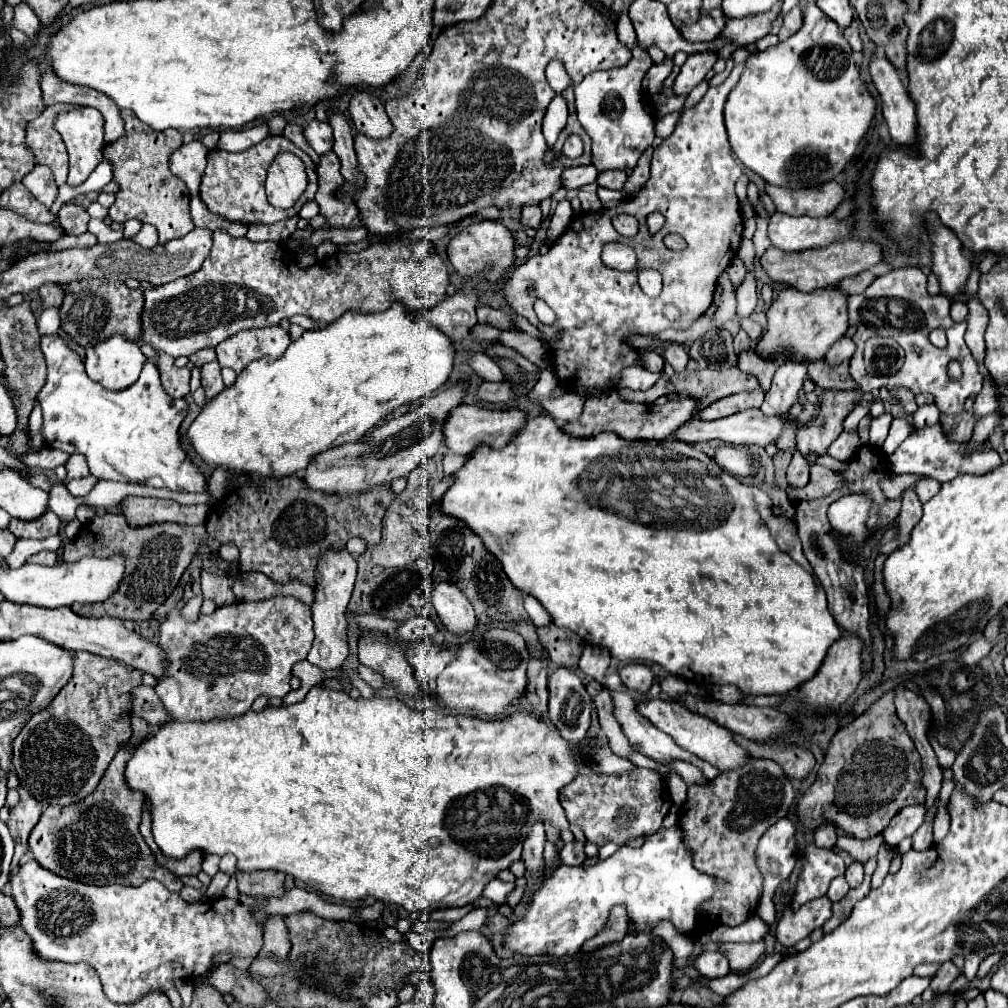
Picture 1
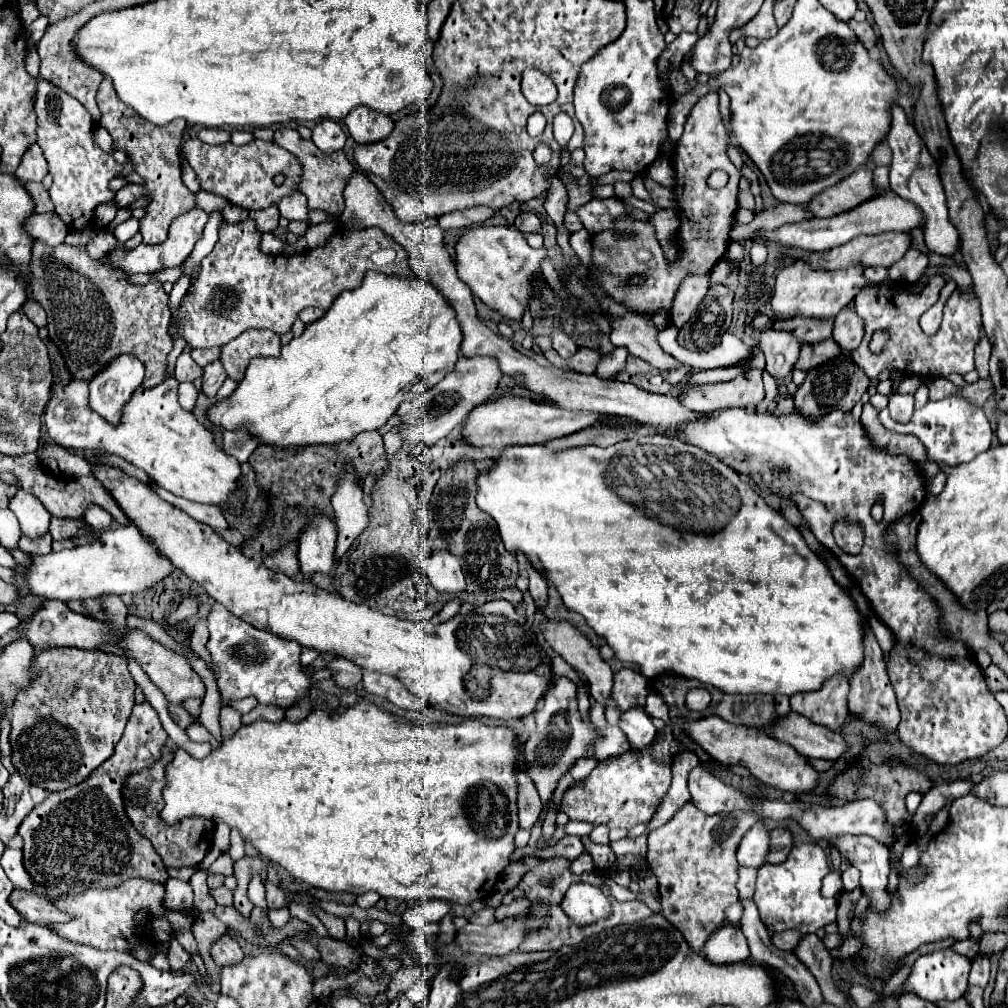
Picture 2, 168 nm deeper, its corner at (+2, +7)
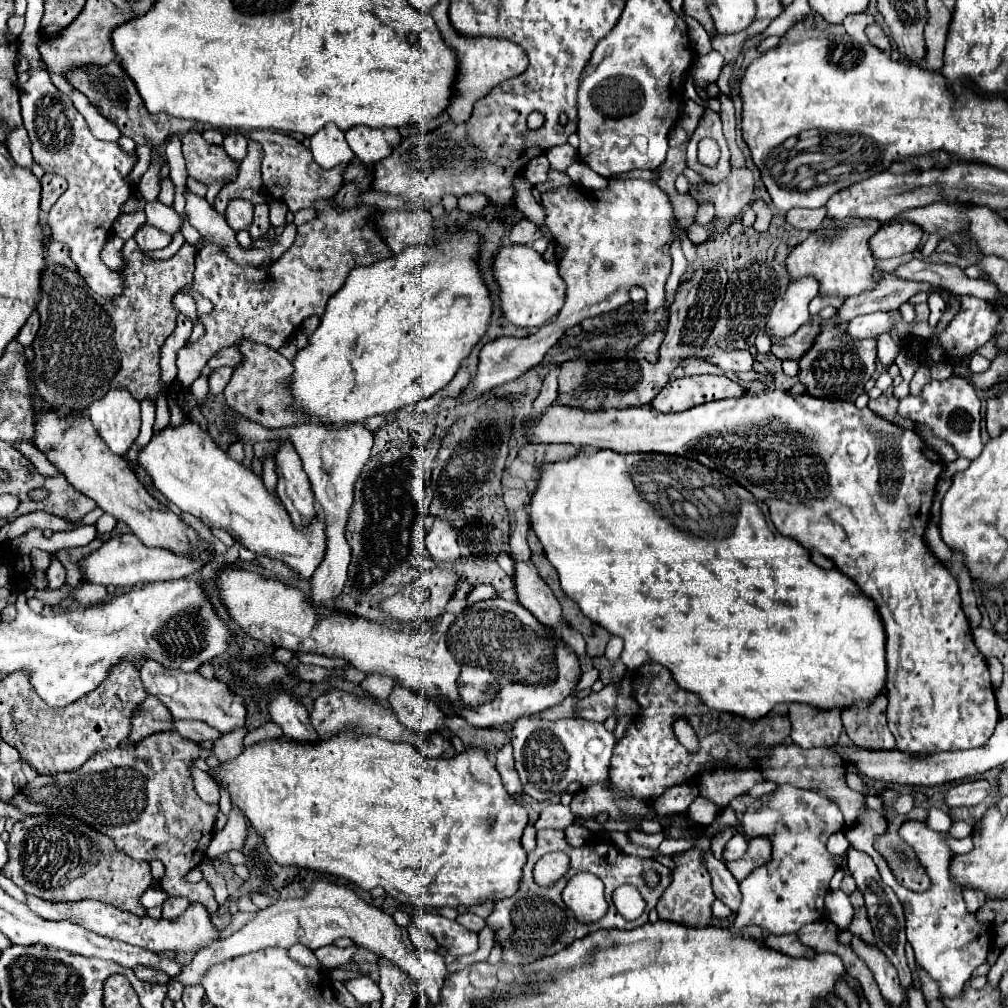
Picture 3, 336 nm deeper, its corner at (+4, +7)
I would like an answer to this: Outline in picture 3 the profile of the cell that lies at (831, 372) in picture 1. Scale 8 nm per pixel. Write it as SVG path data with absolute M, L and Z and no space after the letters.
M814 317L812 321L808 321L806 325L802 325L802 329L798 329L798 333L794 333L794 337L790 337L790 341L786 341L786 345L772 345L772 353L778 359L800 359L816 341L820 333L820 319Z

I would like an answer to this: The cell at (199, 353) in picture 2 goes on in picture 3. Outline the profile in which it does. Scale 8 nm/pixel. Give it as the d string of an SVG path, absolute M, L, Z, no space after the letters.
M226 347L226 349L220 349L214 357L210 357L208 361L208 367L210 369L216 369L216 367L222 367L222 365L238 365L240 363L240 353L236 347Z

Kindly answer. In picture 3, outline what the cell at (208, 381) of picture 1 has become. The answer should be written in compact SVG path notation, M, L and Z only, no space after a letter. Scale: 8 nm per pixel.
M222 367L222 369L214 369L214 371L210 373L210 377L208 377L208 387L210 387L210 393L212 393L212 395L218 395L218 393L224 391L224 387L226 387L232 371L234 371L232 367Z

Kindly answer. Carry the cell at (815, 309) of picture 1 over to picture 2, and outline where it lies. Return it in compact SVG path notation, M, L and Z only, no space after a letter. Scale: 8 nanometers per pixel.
M792 261L776 277L772 309L784 315L798 313L802 317L836 317L836 313L840 313L840 309L844 309L866 285L876 283L864 277L862 265L826 271L826 269L812 269L808 261Z

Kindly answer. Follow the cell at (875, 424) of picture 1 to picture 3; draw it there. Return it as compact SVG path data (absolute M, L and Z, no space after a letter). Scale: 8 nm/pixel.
M950 377L946 381L930 381L924 385L922 393L912 397L904 397L898 403L898 417L908 419L916 425L928 427L934 437L952 445L958 457L976 459L982 453L980 439L980 399L974 387L962 377Z

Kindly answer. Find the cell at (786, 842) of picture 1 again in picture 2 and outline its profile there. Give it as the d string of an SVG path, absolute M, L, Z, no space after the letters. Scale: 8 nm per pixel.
M764 821L754 825L740 841L736 849L736 859L744 867L762 867L766 853L768 853L768 831L764 827Z

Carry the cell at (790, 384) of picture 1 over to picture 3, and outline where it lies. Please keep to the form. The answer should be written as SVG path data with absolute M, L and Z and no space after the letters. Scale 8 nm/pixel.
M802 279L802 281L792 281L788 285L788 291L780 301L776 301L772 315L768 319L766 333L772 339L772 343L784 341L794 331L798 331L800 325L810 321L808 303L816 295L818 295L818 281Z

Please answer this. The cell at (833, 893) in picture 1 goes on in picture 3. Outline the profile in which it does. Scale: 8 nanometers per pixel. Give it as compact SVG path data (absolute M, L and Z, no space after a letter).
M842 831L830 835L830 839L828 839L828 851L832 855L838 855L840 857L840 855L844 855L848 851L848 847L850 847L850 843L846 841L846 837L844 837Z

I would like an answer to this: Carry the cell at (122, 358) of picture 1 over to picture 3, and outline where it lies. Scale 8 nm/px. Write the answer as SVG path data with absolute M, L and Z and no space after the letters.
M110 389L104 397L88 405L88 415L108 449L116 455L126 455L140 433L140 403L132 397L132 393L128 393L128 389Z

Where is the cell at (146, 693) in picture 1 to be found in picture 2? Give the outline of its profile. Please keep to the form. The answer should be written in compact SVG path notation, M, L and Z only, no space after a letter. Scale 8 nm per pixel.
M170 705L168 707L170 709L170 717L172 717L172 721L174 723L178 723L182 729L186 729L188 725L192 725L196 719L184 709L184 707L178 707L178 705Z

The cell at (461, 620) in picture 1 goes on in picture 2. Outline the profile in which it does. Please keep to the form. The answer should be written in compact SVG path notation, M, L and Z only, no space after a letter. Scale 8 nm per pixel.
M444 551L430 553L424 569L426 569L434 589L440 593L460 595L466 587L460 563L456 561L456 557L452 557L452 553L444 553Z

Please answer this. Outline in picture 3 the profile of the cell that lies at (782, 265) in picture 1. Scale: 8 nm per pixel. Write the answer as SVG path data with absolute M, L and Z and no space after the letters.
M894 221L890 225L880 227L872 235L870 249L874 259L890 259L916 251L920 241L922 241L922 229L918 225L906 221Z

